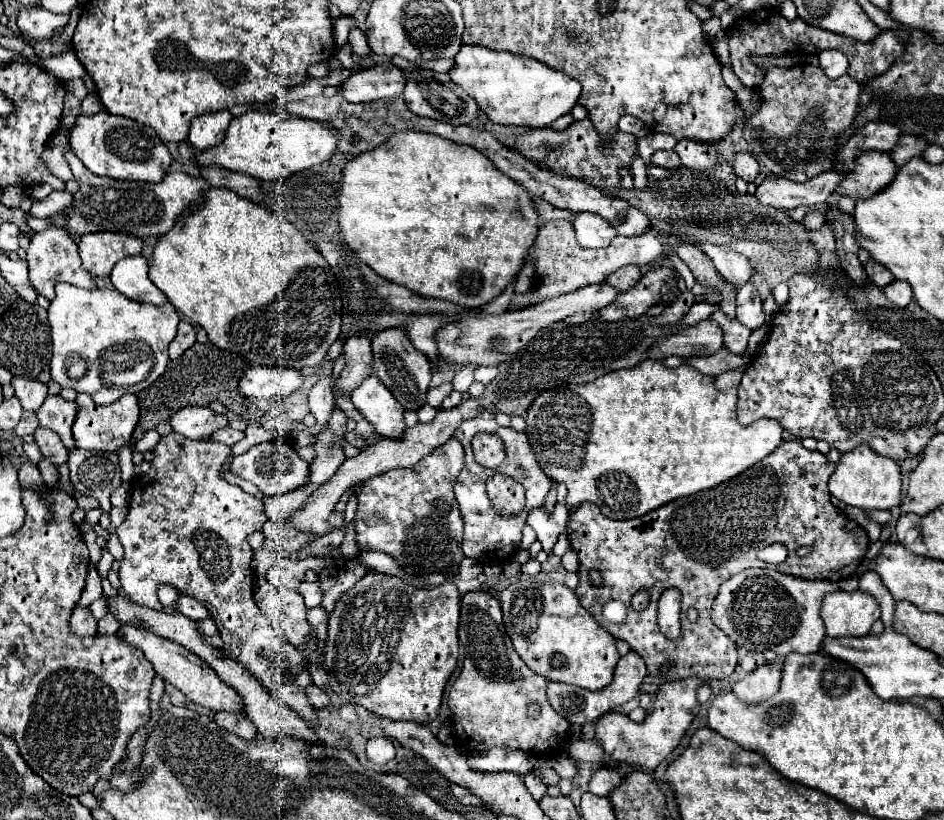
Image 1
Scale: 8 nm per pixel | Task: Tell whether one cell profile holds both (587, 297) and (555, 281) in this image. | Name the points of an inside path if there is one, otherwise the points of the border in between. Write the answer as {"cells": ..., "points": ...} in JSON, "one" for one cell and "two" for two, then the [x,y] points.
{"cells":"two","points":[[506,312],[529,308],[555,299],[555,297],[571,294],[583,287],[606,282]]}

